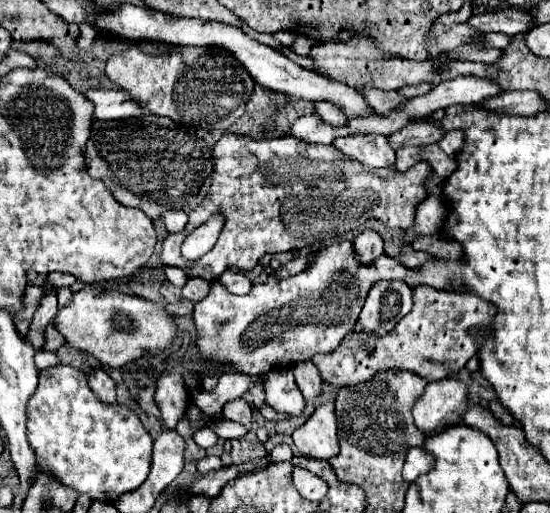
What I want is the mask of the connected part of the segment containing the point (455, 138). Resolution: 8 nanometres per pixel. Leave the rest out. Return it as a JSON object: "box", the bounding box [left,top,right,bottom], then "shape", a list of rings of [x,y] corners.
{"box":[439,131,463,155],"shape":[[[447,131],[447,135],[439,141],[439,147],[449,155],[455,155],[461,145],[463,145],[463,133],[461,131]]]}

